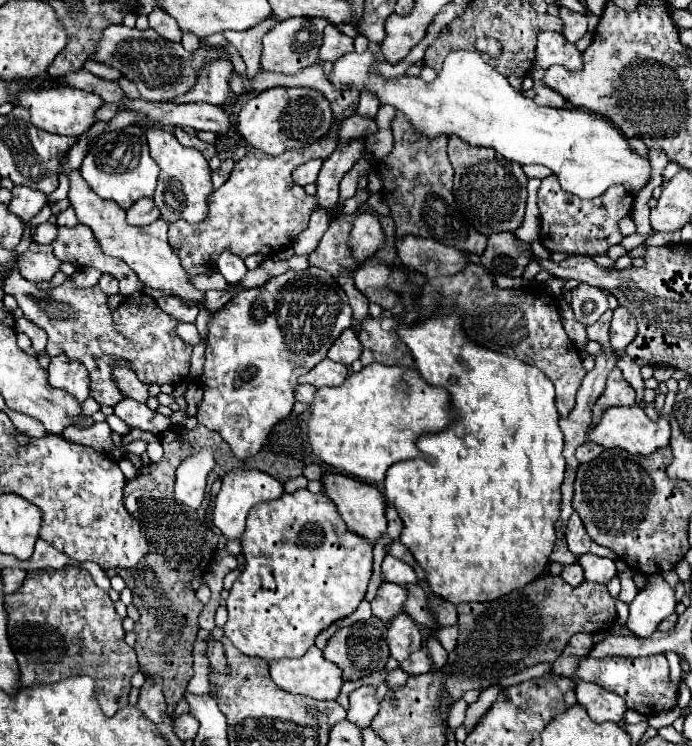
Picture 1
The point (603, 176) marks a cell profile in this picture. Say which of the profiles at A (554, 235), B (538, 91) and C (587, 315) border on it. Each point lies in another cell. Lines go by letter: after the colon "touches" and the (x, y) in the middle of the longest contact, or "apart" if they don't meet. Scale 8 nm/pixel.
A: touches (591, 198)
B: touches (539, 104)
C: apart

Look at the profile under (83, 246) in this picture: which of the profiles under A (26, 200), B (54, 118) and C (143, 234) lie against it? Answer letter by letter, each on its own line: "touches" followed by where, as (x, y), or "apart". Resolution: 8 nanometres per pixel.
A: apart
B: apart
C: touches (110, 255)

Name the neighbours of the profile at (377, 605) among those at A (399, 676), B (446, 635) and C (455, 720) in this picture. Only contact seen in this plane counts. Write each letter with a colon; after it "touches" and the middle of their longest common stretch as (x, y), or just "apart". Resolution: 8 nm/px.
A: apart
B: apart
C: apart

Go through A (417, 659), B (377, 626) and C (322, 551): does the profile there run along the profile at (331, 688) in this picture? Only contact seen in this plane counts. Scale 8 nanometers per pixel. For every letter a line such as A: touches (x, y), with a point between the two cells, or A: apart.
A: apart
B: touches (334, 664)
C: touches (293, 657)

